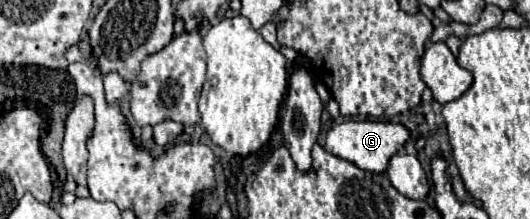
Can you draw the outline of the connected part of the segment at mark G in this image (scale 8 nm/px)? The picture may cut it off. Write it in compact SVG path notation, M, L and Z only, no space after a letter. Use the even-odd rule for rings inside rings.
M343 121L327 131L324 149L329 153L351 161L359 169L385 173L389 159L407 143L411 133L401 123L387 123L387 121Z

